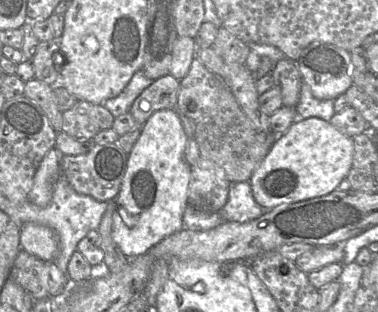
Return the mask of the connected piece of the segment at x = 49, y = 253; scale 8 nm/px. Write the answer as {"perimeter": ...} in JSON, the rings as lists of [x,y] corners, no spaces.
{"perimeter":[[[27,222],[20,227],[20,248],[42,261],[54,261],[59,253],[59,240],[49,227]]]}

